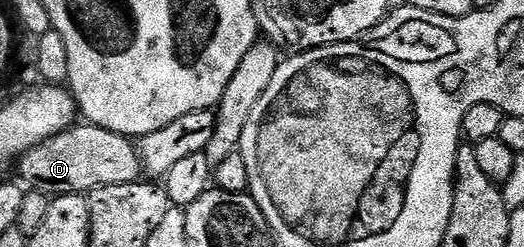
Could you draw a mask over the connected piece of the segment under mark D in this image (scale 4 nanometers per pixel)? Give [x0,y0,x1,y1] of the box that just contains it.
[16,124,142,196]

